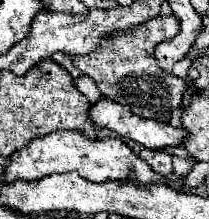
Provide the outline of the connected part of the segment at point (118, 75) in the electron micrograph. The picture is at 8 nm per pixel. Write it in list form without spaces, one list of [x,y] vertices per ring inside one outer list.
[[[156,16],[136,30],[120,32],[102,42],[102,46],[86,56],[72,56],[74,66],[88,74],[100,92],[124,106],[128,106],[134,114],[142,118],[150,118],[156,122],[170,122],[172,110],[176,110],[182,102],[182,94],[188,86],[186,80],[166,74],[158,68],[154,58],[154,48],[160,42],[172,40],[178,34],[178,20],[176,16]]]

